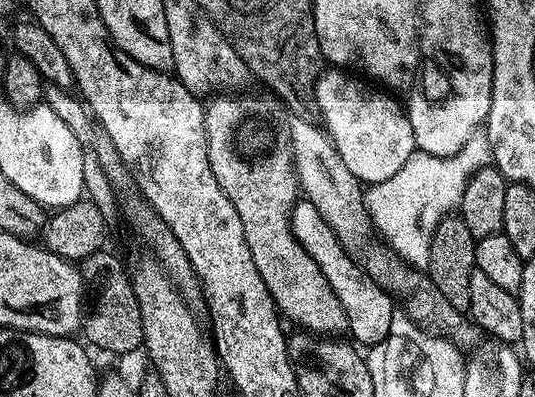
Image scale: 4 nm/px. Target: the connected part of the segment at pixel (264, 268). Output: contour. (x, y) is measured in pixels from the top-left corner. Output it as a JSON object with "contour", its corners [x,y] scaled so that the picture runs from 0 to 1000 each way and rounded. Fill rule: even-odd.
{"contour":[[[407,234],[394,259],[383,262],[381,325],[396,436],[404,456],[411,456],[411,476],[419,476],[426,506],[434,506],[441,539],[449,547],[456,607],[464,617],[464,637],[471,637],[479,688],[486,688],[486,708],[493,708],[514,773],[536,806],[542,801],[546,811],[557,814],[550,819],[596,841],[645,836],[650,816],[643,768],[636,768],[636,748],[628,748],[621,718],[613,718],[613,698],[598,688],[598,668],[583,657],[568,617],[561,617],[561,607],[553,607],[546,587],[542,542],[561,506],[561,474],[557,433],[550,426],[538,282],[518,247],[495,249],[490,239],[445,237],[452,234]]]}

